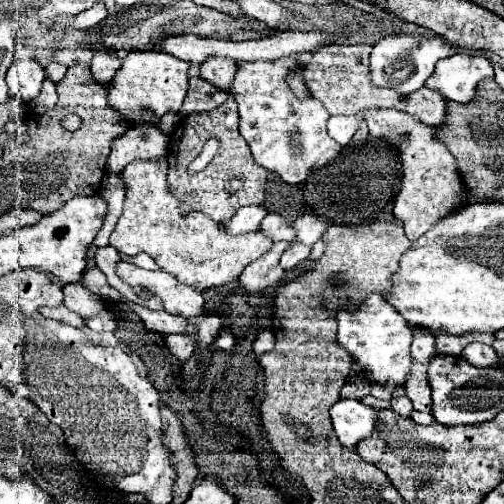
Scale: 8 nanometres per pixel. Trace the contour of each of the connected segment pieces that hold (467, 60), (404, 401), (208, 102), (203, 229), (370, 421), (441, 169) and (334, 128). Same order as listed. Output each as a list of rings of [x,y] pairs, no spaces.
[[[461,53],[439,61],[425,87],[437,91],[447,101],[469,103],[475,97],[477,83],[489,77],[493,77],[493,67],[487,57]]]
[[[401,395],[401,397],[393,397],[393,399],[391,399],[391,409],[393,409],[395,413],[403,415],[403,417],[409,417],[411,411],[413,411],[413,405],[411,405],[409,397]]]
[[[191,77],[189,79],[189,91],[183,101],[181,113],[197,113],[197,111],[211,111],[219,105],[223,105],[229,99],[229,91],[217,89],[203,77]]]
[[[161,157],[159,161],[133,161],[125,167],[121,175],[126,184],[125,207],[123,207],[123,215],[115,225],[115,231],[111,233],[109,245],[113,245],[123,255],[137,255],[137,253],[151,255],[163,271],[171,273],[173,277],[177,277],[181,283],[189,287],[195,287],[199,291],[221,287],[237,279],[251,261],[259,259],[271,247],[271,239],[265,237],[261,231],[243,233],[235,237],[225,233],[223,225],[215,223],[205,213],[197,211],[197,213],[183,215],[179,209],[179,201],[167,191],[167,157]]]
[[[339,399],[331,407],[331,419],[335,433],[345,449],[355,449],[355,445],[373,433],[377,423],[377,409],[363,405],[355,399]]]
[[[377,109],[365,117],[369,125],[369,135],[375,139],[391,141],[399,151],[405,165],[403,185],[395,199],[393,213],[403,223],[405,235],[415,241],[425,231],[429,231],[439,219],[447,217],[449,213],[461,207],[463,199],[463,183],[457,169],[457,159],[451,157],[447,147],[435,139],[435,127],[423,125],[415,117],[407,117],[397,109]]]
[[[363,113],[359,115],[335,115],[329,117],[329,135],[339,143],[339,145],[349,145],[347,141],[351,141],[351,137],[355,135],[355,131],[359,129],[359,125],[363,123]]]

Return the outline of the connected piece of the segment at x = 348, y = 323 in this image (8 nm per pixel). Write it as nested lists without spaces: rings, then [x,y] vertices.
[[[371,293],[357,305],[355,311],[339,309],[337,313],[339,331],[337,341],[347,353],[361,365],[367,379],[379,383],[387,391],[395,391],[405,383],[405,375],[411,367],[411,329],[407,327],[405,319],[387,303],[381,295]]]

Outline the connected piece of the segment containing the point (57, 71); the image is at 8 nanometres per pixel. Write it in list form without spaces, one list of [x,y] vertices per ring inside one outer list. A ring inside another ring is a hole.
[[[49,61],[47,67],[45,67],[45,73],[47,73],[47,77],[49,77],[53,83],[61,81],[63,75],[65,75],[65,71],[67,71],[67,65],[57,63],[57,61]]]

